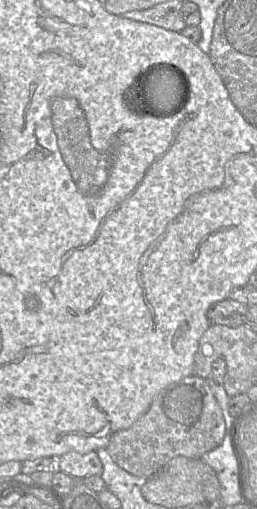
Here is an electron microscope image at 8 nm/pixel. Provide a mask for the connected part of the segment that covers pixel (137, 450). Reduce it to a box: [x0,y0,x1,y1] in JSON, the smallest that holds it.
[107,374,225,478]

